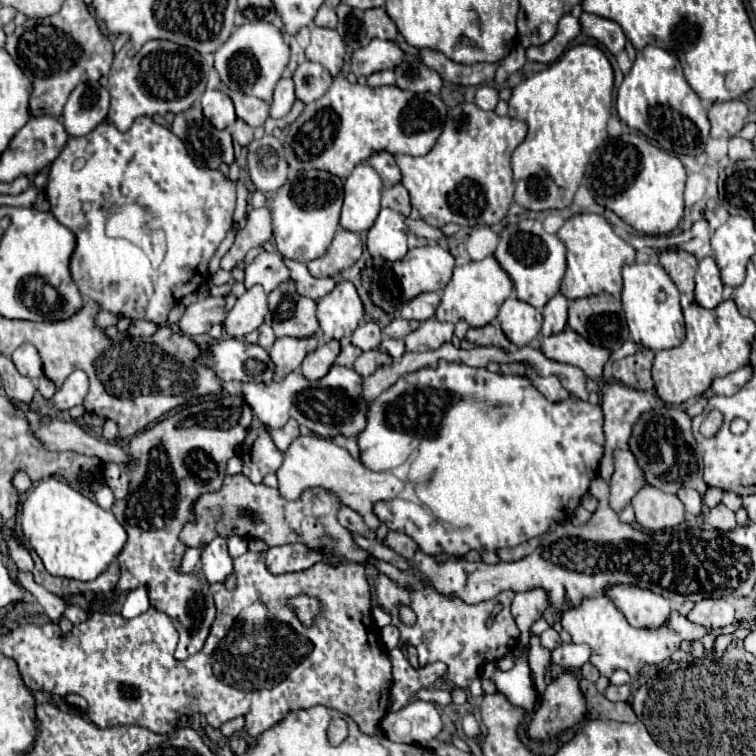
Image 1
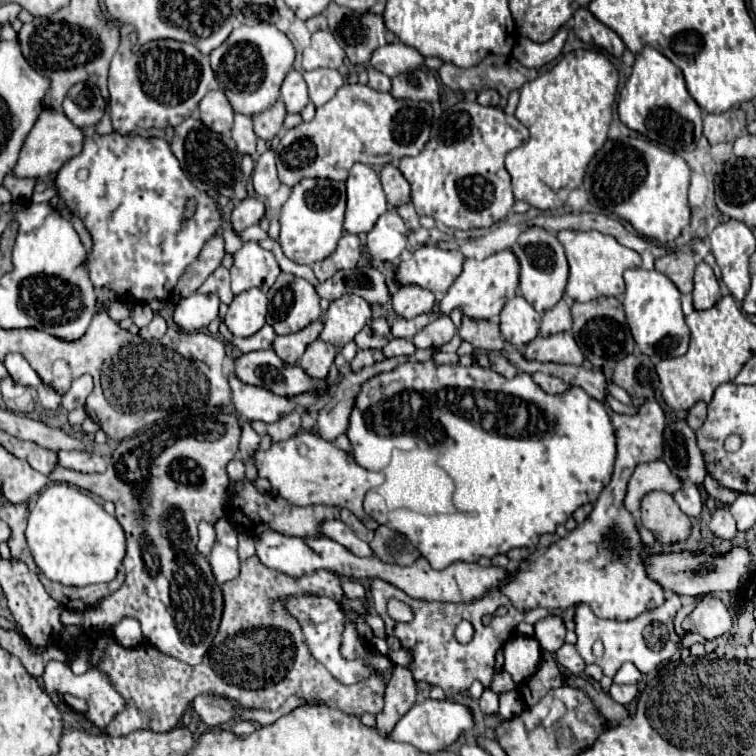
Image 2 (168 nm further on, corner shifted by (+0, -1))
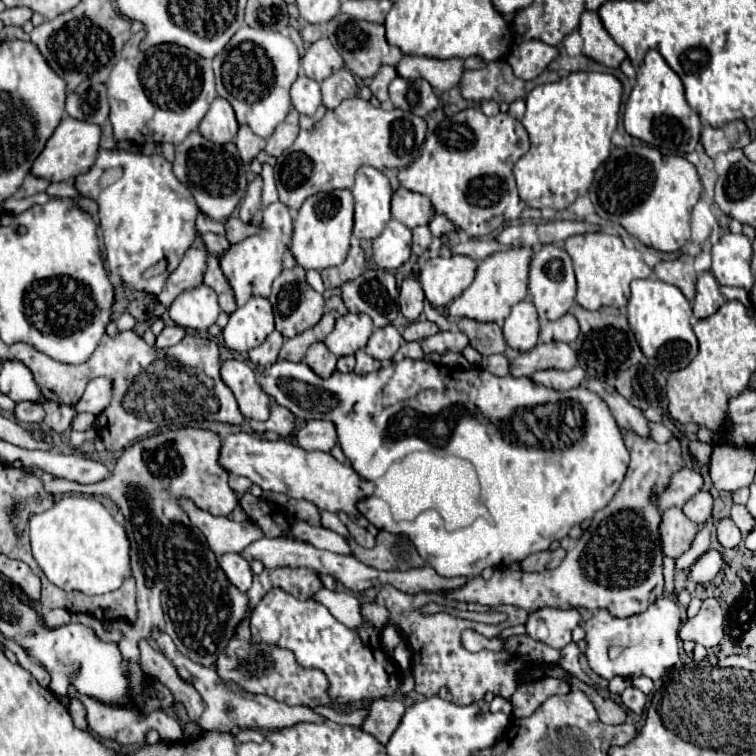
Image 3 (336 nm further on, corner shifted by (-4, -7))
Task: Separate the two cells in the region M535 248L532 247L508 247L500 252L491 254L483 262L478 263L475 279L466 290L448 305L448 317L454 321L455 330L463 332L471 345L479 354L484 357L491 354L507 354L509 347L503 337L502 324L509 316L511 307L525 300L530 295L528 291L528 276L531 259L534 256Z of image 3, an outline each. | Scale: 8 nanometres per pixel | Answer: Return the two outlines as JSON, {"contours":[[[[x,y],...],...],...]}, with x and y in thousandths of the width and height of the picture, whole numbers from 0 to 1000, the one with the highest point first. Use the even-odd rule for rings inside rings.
{"contours":[[[[672,327],[632,348],[626,373],[593,403],[593,419],[599,425],[606,421],[624,421],[634,426],[656,426],[664,433],[676,406],[701,390],[698,365],[706,332],[708,328],[704,327]]],[[[606,421],[601,425],[601,434],[618,444],[620,456],[638,468],[639,474],[649,468],[671,468],[673,463],[665,446],[664,433],[656,426]]]]}

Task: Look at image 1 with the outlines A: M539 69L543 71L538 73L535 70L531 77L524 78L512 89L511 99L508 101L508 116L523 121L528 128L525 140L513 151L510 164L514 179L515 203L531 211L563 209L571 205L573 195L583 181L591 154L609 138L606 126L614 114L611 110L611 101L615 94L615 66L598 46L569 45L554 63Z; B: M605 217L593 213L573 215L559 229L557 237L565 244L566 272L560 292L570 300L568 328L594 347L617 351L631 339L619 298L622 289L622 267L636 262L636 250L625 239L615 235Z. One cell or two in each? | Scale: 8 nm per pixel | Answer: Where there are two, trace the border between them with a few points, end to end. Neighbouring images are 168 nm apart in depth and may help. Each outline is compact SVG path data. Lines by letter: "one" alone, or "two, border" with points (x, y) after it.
A: one
B: two, border (618, 297), (610, 293), (600, 293), (570, 300)

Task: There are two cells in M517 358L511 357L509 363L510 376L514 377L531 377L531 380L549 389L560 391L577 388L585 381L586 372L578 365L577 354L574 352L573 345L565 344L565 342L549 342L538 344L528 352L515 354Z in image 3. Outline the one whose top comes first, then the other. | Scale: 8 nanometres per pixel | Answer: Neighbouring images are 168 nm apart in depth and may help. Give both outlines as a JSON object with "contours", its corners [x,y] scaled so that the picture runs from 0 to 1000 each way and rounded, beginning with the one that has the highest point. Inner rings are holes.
{"contours":[[[[726,452],[712,455],[698,466],[681,468],[673,480],[675,497],[702,499],[714,489],[755,489],[765,484],[763,468],[758,456],[747,452]]],[[[766,483],[755,489],[714,489],[702,497],[702,503],[726,515],[741,517],[763,513],[770,509],[775,501],[775,492]]]]}

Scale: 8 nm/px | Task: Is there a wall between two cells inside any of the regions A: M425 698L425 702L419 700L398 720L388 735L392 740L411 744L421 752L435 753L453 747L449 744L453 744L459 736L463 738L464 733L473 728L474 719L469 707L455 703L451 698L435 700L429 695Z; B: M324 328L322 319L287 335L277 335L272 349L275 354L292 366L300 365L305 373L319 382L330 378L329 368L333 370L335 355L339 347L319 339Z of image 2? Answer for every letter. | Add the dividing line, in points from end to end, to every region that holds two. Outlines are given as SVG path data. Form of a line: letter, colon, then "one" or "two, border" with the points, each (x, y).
A: one
B: two, border (318, 339), (315, 339), (304, 350), (300, 356), (299, 363)

